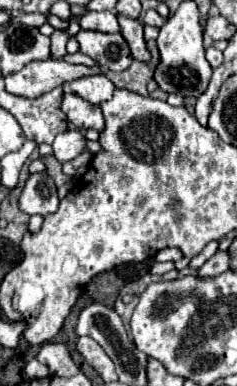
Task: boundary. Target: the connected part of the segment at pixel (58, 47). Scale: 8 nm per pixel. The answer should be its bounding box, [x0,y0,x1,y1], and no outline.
[51,22,79,60]

